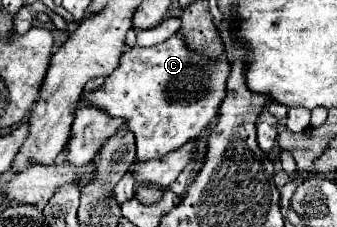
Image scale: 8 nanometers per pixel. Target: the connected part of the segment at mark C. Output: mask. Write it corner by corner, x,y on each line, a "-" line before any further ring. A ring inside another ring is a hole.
175,33
159,45
127,49
105,83
93,93
81,95
79,103
91,103
109,117
129,119
129,127
137,139
137,161
157,159
195,139
217,117
229,71
225,53
219,61
203,59
189,51
181,35

